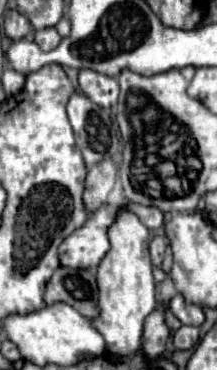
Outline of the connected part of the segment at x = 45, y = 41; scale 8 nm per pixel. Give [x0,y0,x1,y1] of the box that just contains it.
[35,28,61,52]

